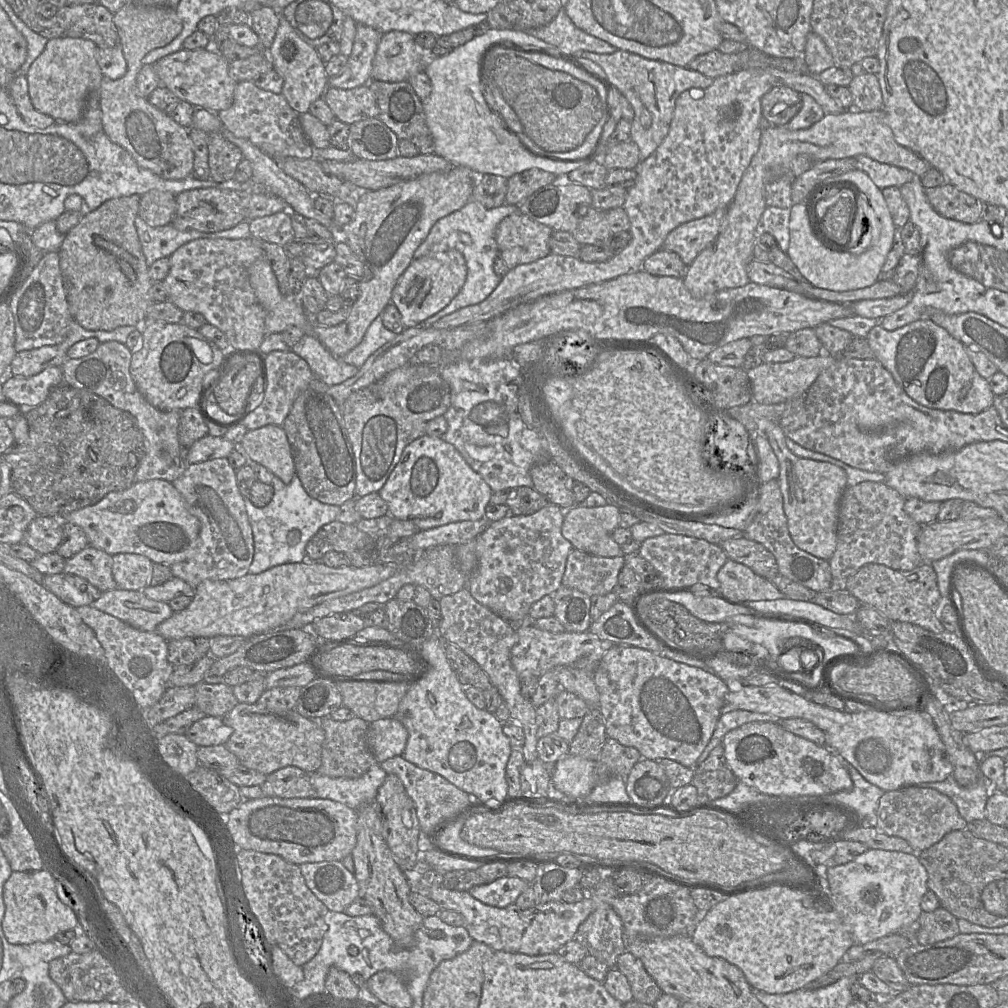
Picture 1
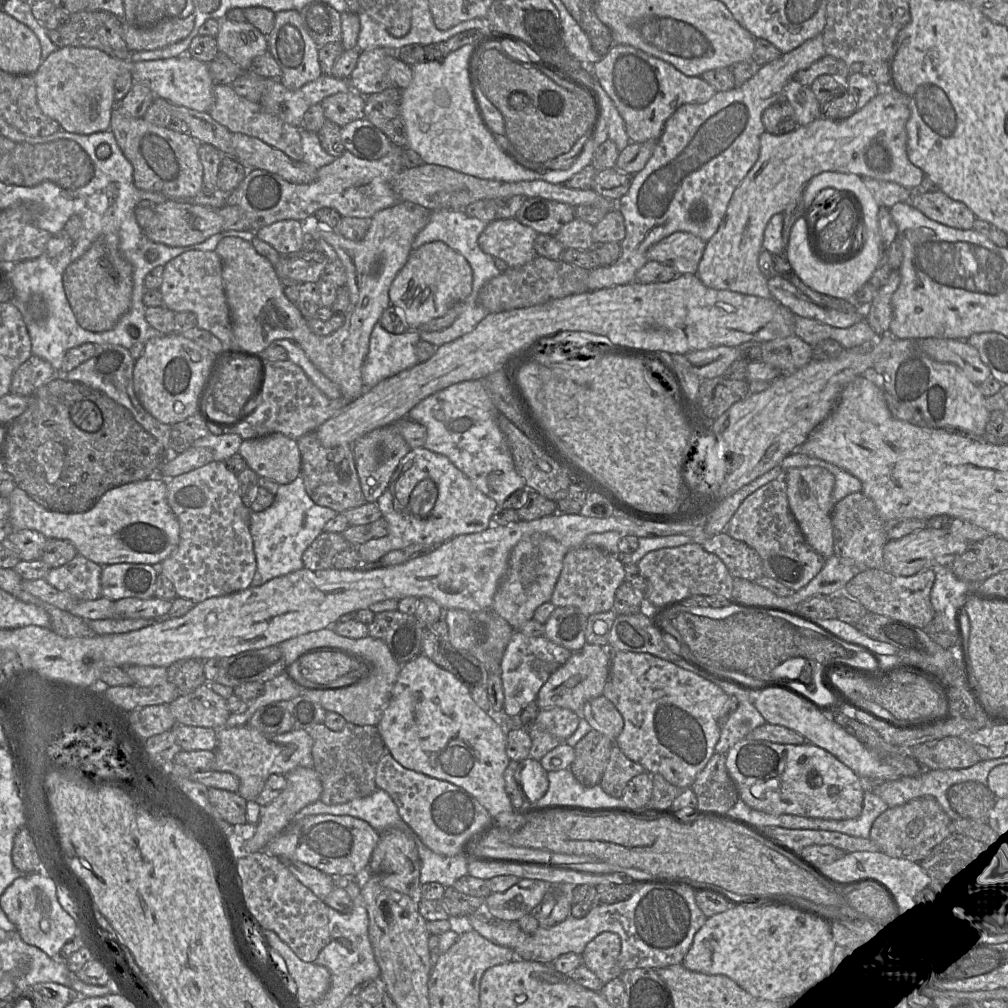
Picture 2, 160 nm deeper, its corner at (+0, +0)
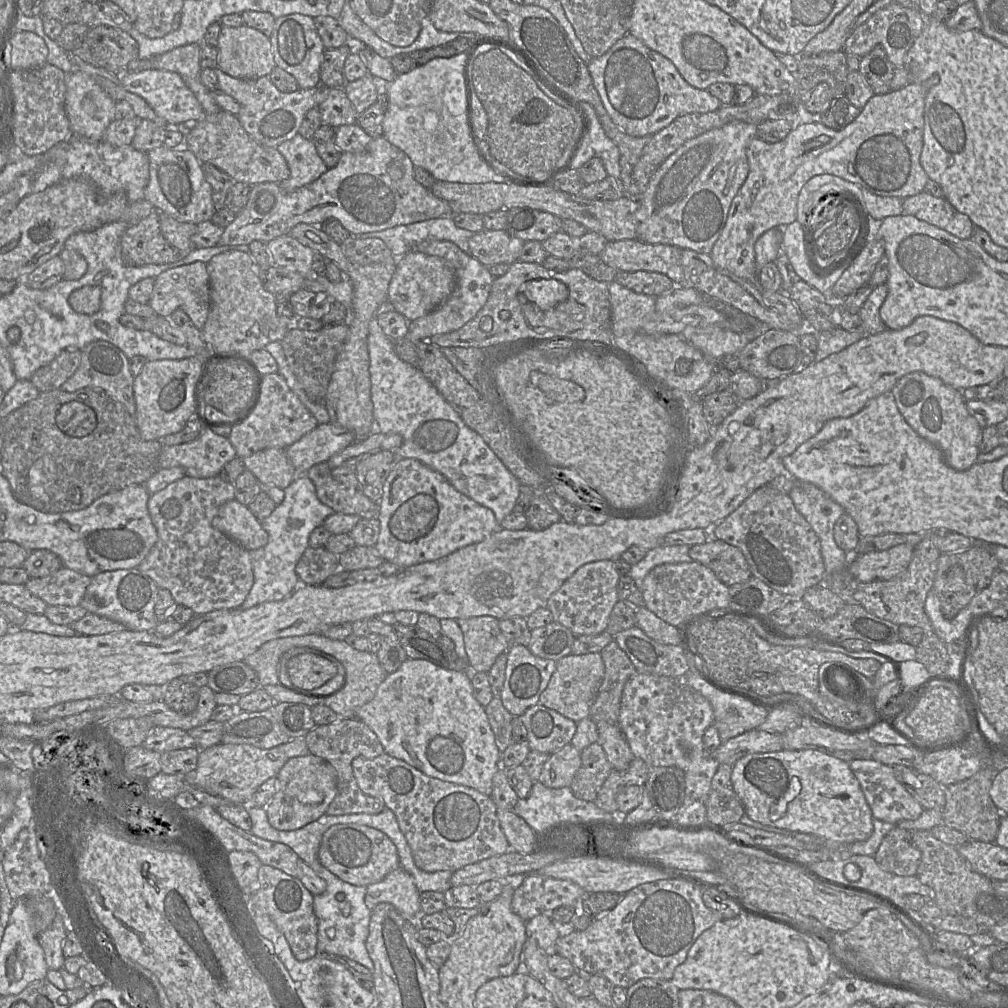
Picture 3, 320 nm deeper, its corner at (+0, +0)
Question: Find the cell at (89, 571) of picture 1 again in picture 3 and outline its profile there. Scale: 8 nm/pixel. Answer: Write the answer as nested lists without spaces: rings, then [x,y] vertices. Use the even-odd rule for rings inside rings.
[[[62,567],[46,577],[30,578],[24,585],[47,606],[77,606],[80,605],[91,578]]]

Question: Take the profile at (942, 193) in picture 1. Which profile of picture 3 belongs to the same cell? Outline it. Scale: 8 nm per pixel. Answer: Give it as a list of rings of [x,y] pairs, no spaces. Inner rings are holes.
[[[922,191],[903,199],[902,206],[903,214],[935,225],[960,239],[969,239],[972,236],[974,224],[971,219],[957,211],[945,198]]]

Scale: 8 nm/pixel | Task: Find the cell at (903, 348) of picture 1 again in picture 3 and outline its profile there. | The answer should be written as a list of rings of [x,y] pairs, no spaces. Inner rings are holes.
[[[912,372],[900,378],[890,393],[906,422],[919,436],[939,448],[951,468],[965,471],[976,463],[983,428],[968,412],[962,391],[923,372]]]

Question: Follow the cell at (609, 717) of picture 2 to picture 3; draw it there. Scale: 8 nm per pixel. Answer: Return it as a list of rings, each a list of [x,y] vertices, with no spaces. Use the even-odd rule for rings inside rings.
[[[596,723],[598,743],[603,747],[612,769],[626,770],[635,758],[620,728],[615,723]]]

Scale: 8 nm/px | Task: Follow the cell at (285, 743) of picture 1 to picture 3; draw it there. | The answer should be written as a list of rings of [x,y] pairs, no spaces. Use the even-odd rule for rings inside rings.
[[[305,736],[290,739],[270,749],[261,749],[250,744],[218,743],[200,749],[197,767],[184,776],[193,787],[210,795],[227,799],[233,804],[249,805],[258,788],[269,778],[276,777],[289,759],[309,753]]]

